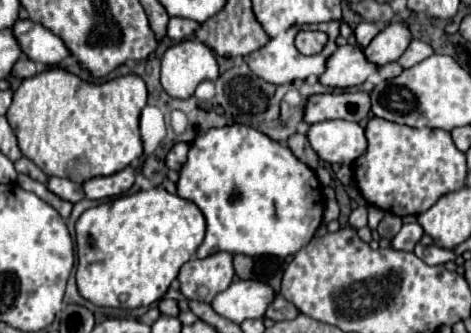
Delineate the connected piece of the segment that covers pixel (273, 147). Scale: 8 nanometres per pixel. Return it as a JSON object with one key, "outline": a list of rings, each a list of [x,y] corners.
{"outline":[[[245,124],[211,128],[191,142],[187,162],[179,170],[177,194],[195,202],[207,220],[207,234],[197,250],[197,258],[207,258],[219,250],[247,256],[271,254],[279,258],[297,254],[297,250],[301,250],[315,236],[325,208],[323,186],[315,172],[309,170],[305,162],[297,162],[289,146]]]}

